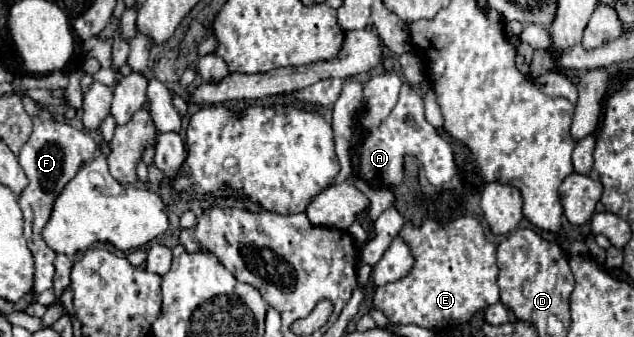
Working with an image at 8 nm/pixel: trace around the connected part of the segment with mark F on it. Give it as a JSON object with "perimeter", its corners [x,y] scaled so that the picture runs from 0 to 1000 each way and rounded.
{"perimeter":[[[58,306],[58,318],[62,318],[62,341],[52,347],[52,395],[30,454],[30,484],[46,531],[46,549],[30,579],[30,614],[36,626],[36,656],[39,656],[39,668],[36,668],[39,709],[46,721],[52,769],[55,769],[52,864],[65,869],[65,864],[84,852],[84,810],[87,810],[87,792],[84,792],[87,745],[74,733],[74,721],[65,703],[65,685],[68,685],[71,662],[77,656],[84,596],[99,567],[99,555],[118,525],[118,513],[128,501],[128,490],[150,466],[153,430],[137,389],[128,389],[106,365],[87,359],[84,335],[74,329],[74,318],[68,318],[65,306]]]}

